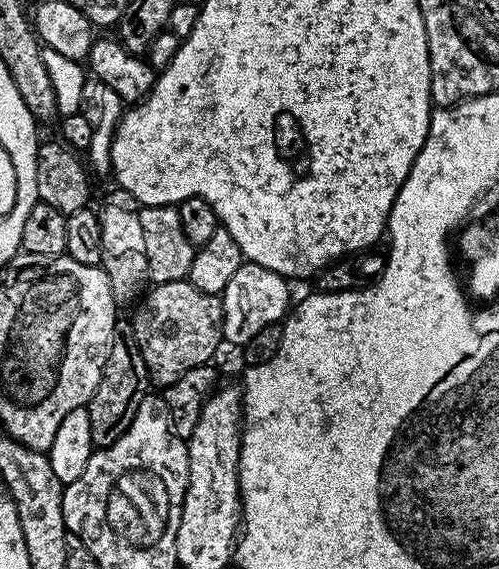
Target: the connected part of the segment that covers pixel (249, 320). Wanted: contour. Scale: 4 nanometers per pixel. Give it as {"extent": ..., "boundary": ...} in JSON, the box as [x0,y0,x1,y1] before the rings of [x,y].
{"extent":[221,263,290,346],"boundary":[[[242,263],[239,270],[235,270],[231,282],[227,282],[224,292],[221,293],[223,306],[222,337],[237,346],[243,346],[263,330],[263,326],[284,321],[290,311],[289,304],[290,281],[284,276],[275,274],[258,264]]]}

